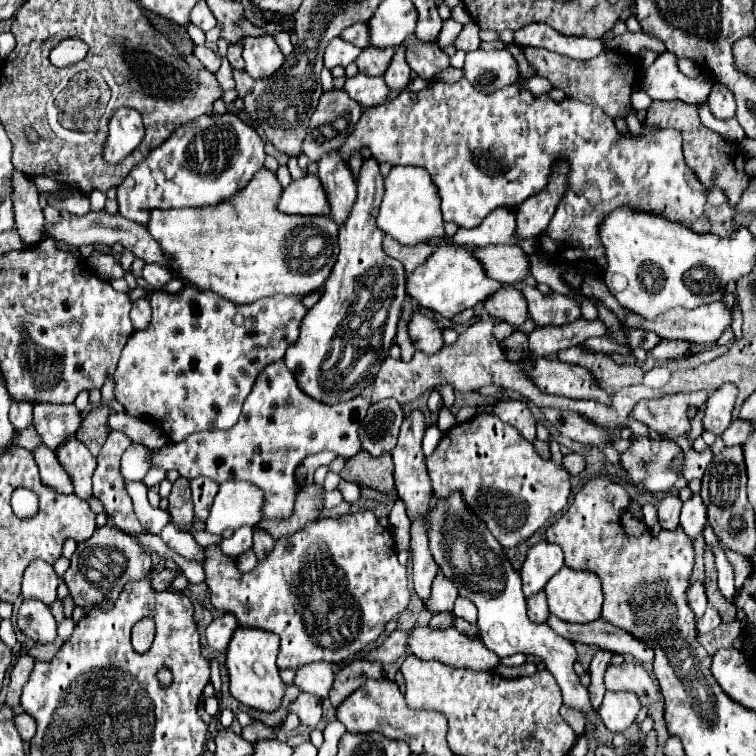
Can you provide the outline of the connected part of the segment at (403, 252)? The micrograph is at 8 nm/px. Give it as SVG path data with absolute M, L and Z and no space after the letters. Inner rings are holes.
M391 236L383 240L383 248L391 258L397 258L399 262L403 262L407 274L411 274L417 266L421 266L435 250L435 246L431 244L419 244L417 248L409 248L409 246L397 244L397 240L393 240Z

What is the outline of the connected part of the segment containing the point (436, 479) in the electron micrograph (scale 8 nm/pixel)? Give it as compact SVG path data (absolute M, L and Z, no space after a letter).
M477 414L471 420L455 424L451 430L447 430L435 452L427 458L427 470L433 482L433 492L437 496L445 496L453 490L461 490L469 508L473 508L473 512L485 520L487 528L491 528L491 534L505 548L515 548L517 544L531 538L553 514L563 510L571 494L569 472L555 466L551 460L543 460L535 452L535 446L525 440L517 428L501 422L491 414Z

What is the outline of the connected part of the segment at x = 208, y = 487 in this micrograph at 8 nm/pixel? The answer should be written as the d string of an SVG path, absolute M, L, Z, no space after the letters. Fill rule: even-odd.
M205 478L191 480L191 498L193 498L197 520L203 520L203 522L207 520L217 490L219 490L219 486L213 484L213 480L205 480Z

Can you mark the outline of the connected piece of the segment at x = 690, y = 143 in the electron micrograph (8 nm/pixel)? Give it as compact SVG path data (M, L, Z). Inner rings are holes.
M655 100L651 104L651 108L647 110L647 120L645 120L645 128L675 128L681 132L683 136L683 146L685 146L685 160L687 166L695 172L695 176L701 180L701 184L705 188L713 188L719 186L723 190L723 194L729 200L729 206L737 206L741 192L749 186L749 176L747 172L743 172L743 164L745 164L745 156L743 150L737 142L729 142L723 136L719 136L717 132L705 128L697 116L697 108L687 102L681 100L671 100L671 102L661 102ZM737 158L741 158L741 164L737 164ZM741 166L741 168L739 168Z

